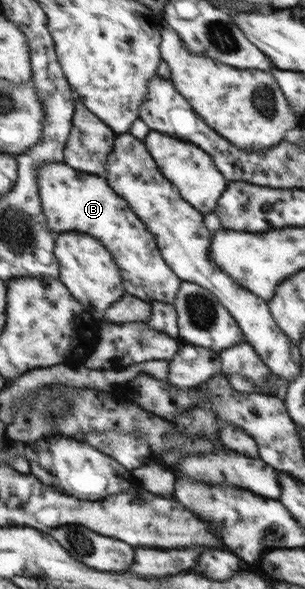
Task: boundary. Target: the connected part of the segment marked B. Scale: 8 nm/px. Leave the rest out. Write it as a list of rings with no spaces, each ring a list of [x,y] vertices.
[[[65,162],[42,164],[38,178],[45,212],[49,215],[49,227],[56,237],[74,231],[91,234],[113,251],[127,281],[128,292],[148,302],[176,302],[184,280],[166,261],[148,224],[114,189],[108,178],[79,171]]]

